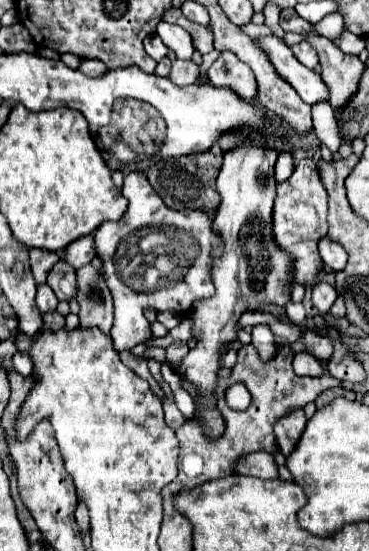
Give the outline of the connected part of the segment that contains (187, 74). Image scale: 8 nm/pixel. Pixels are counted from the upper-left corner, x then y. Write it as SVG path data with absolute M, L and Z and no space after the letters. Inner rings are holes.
M192 59L188 61L172 61L172 71L170 71L170 79L176 83L176 85L192 85L196 83L200 75L200 65L194 63Z

